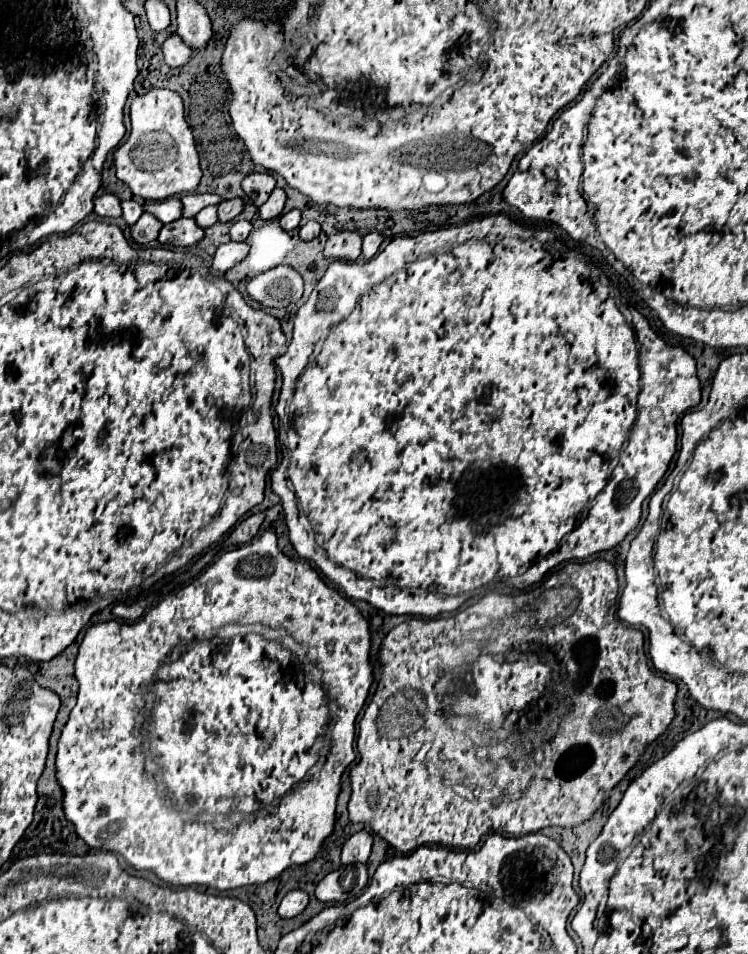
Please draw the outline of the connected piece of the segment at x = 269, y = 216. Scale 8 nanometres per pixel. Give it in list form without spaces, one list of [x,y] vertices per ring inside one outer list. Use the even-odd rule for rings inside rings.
[[[275,188],[269,196],[269,200],[259,208],[259,216],[263,220],[275,220],[283,214],[283,208],[285,208],[285,202],[287,202],[287,194],[281,190],[281,188]]]

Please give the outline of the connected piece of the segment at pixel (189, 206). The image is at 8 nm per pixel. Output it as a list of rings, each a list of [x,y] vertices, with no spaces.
[[[185,194],[181,196],[181,202],[183,202],[183,216],[195,218],[199,210],[211,204],[221,204],[223,198],[217,194]]]

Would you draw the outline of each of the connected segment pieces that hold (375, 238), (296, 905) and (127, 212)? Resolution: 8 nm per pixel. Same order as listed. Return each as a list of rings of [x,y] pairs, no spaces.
[[[369,232],[369,234],[363,238],[363,258],[365,258],[365,260],[373,258],[373,256],[377,254],[381,242],[383,242],[383,236],[381,236],[381,234]]]
[[[291,890],[285,894],[281,906],[279,906],[279,916],[283,918],[295,918],[301,914],[309,904],[309,894],[303,890]]]
[[[135,200],[123,202],[123,218],[125,218],[125,222],[127,222],[129,226],[133,226],[135,220],[139,220],[141,214],[143,214],[143,206],[141,206],[141,204],[137,204]]]

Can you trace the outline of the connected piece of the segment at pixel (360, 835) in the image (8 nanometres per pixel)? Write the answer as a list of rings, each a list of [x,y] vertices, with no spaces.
[[[361,830],[357,834],[353,834],[341,850],[341,864],[353,864],[353,862],[367,862],[369,854],[371,854],[371,834]]]

